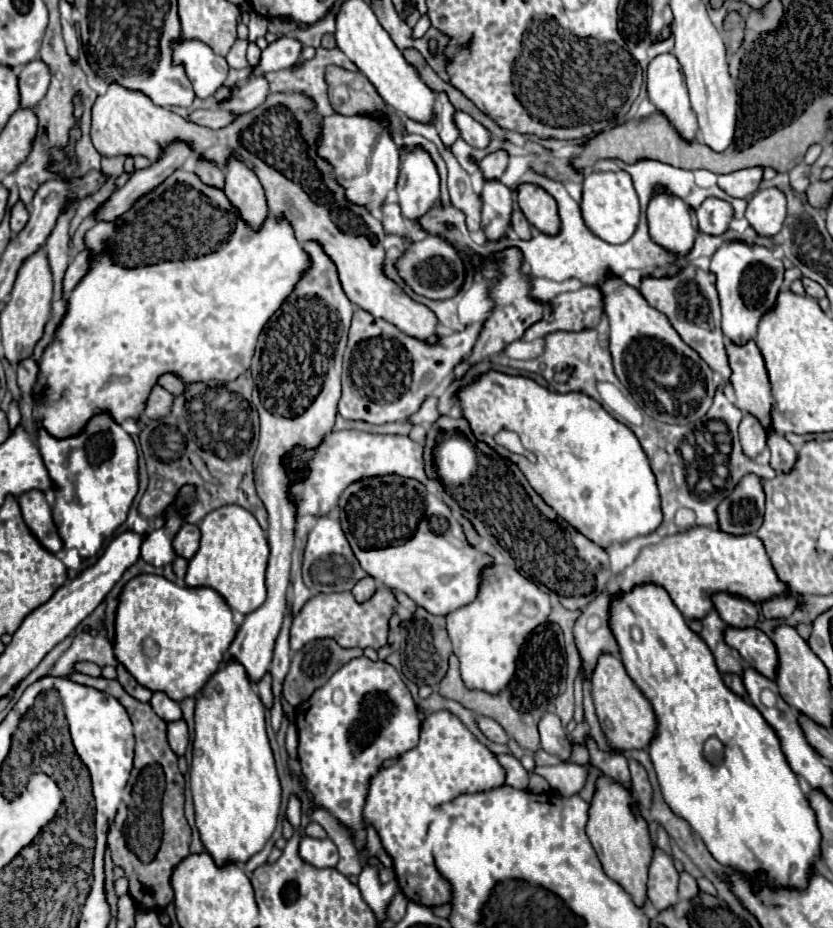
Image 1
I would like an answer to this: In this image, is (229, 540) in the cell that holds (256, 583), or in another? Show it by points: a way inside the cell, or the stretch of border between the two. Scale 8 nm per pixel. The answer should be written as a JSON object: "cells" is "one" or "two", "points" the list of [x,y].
{"cells":"one","points":[[258,578],[245,570]]}

